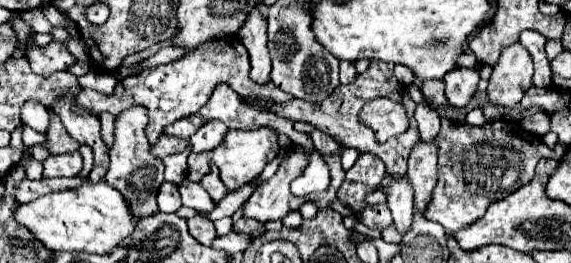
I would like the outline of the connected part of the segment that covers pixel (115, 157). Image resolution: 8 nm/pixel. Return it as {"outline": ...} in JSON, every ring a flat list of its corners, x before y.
{"outline":[[133,105,125,109,125,113,115,117,115,141,109,149,111,165,105,175,107,183,127,197,127,201,131,203,131,211,137,217,149,217,151,213,159,211,155,195,163,183,163,161,159,157,153,157,151,143,145,137,145,125,147,111,139,105]]}

